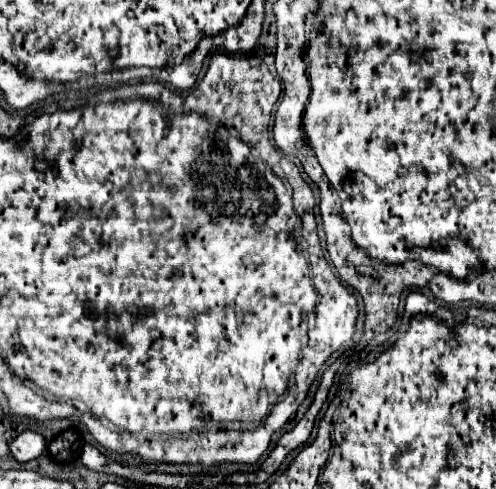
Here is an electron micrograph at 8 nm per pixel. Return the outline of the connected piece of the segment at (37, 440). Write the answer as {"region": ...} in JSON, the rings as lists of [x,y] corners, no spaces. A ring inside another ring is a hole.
{"region":[[[26,430],[20,436],[14,438],[14,442],[10,444],[10,452],[18,462],[28,462],[38,458],[42,452],[46,450],[46,438],[38,432]]]}

